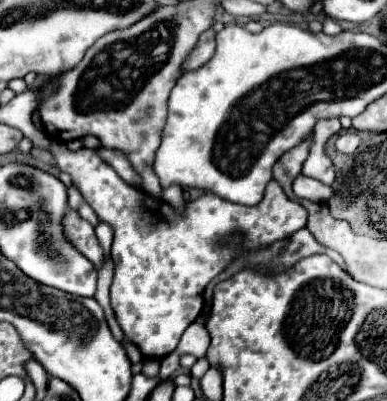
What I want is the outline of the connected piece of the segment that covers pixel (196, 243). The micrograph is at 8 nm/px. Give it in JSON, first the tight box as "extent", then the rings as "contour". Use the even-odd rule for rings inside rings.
{"extent":[49,143,307,359],"contour":[[[51,143],[49,151],[55,157],[57,167],[73,177],[73,185],[81,191],[85,201],[93,207],[97,217],[109,223],[115,231],[115,239],[111,247],[111,257],[115,261],[115,277],[111,285],[111,307],[115,311],[115,317],[125,337],[133,345],[137,345],[147,359],[161,359],[177,347],[183,331],[199,317],[203,309],[203,291],[209,285],[209,281],[215,279],[240,253],[269,247],[273,243],[271,239],[291,237],[297,229],[307,225],[305,207],[285,197],[277,181],[269,181],[263,201],[253,207],[229,203],[217,197],[215,193],[207,191],[195,201],[189,201],[183,213],[179,213],[169,203],[149,197],[143,189],[137,189],[125,183],[117,175],[117,171],[99,157],[95,149],[83,147],[79,151],[71,151],[67,145]]]}

